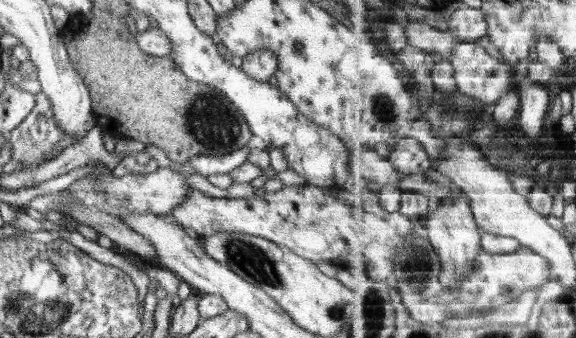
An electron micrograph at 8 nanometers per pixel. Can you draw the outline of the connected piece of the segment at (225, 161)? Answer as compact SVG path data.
M255 134L251 136L247 147L241 150L231 152L231 154L224 154L219 156L205 156L197 155L190 158L190 165L196 170L197 173L208 177L211 174L225 174L235 170L238 166L241 166L245 161L249 160L250 149L255 149L256 142L262 141L262 139Z

